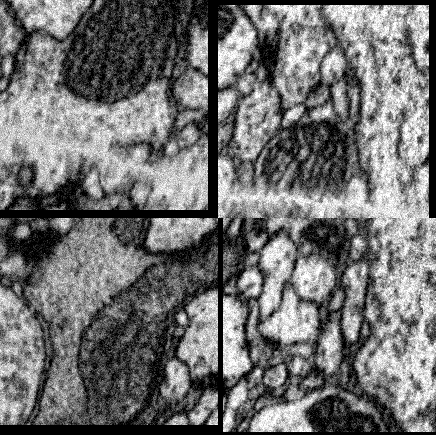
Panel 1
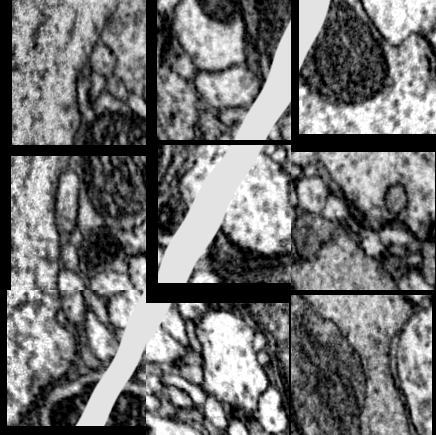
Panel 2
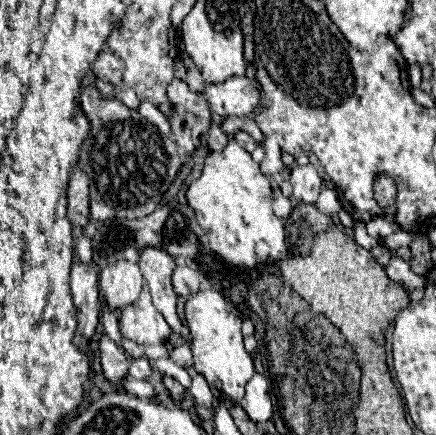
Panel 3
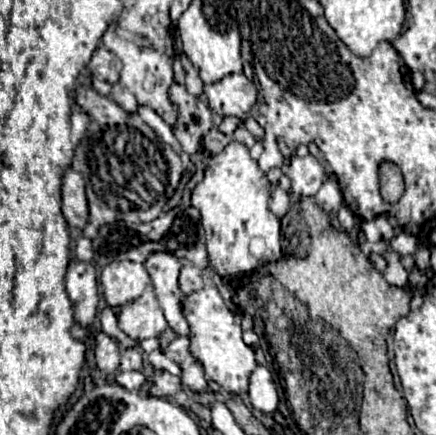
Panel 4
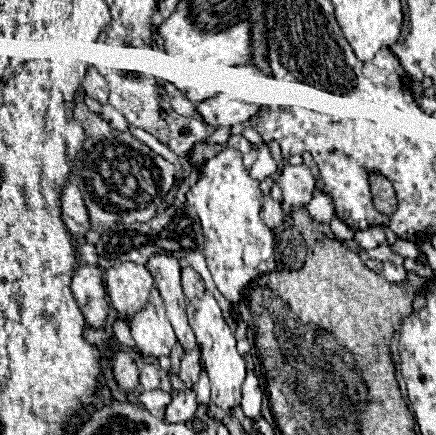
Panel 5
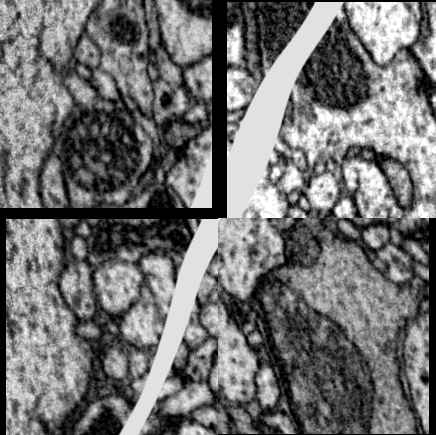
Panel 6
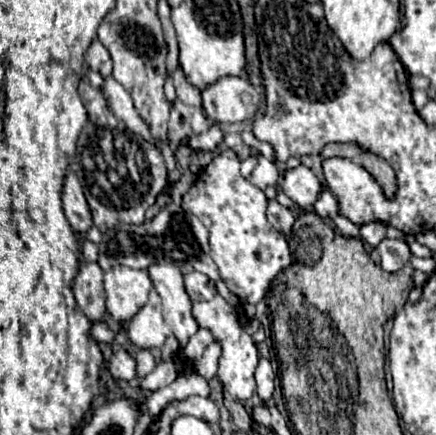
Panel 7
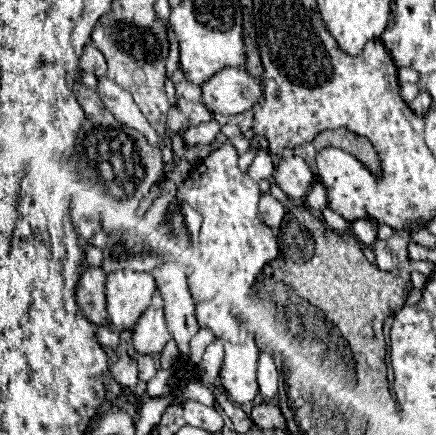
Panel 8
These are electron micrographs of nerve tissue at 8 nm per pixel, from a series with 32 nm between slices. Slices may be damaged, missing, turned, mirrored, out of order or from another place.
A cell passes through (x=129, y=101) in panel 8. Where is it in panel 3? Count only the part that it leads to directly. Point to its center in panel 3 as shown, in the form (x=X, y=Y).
(x=125, y=93)

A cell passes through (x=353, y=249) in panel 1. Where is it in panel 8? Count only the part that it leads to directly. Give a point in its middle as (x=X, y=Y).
(x=95, y=258)

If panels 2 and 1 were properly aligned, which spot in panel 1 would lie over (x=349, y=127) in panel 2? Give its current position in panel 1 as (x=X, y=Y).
(x=98, y=124)

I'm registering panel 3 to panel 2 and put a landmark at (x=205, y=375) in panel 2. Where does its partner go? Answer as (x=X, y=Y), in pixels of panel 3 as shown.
(x=193, y=358)

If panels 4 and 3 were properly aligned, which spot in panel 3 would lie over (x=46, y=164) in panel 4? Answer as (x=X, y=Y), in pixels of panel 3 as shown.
(x=54, y=167)

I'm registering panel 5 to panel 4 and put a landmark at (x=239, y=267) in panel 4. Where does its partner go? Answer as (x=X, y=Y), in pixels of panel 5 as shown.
(x=234, y=274)

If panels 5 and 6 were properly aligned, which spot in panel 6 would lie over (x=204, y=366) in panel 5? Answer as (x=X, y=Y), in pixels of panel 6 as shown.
(x=217, y=360)

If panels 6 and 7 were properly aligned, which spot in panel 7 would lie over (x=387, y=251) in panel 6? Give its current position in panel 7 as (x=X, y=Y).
(x=383, y=245)

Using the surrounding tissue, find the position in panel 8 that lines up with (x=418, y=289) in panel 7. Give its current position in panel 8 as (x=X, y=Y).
(x=416, y=290)

